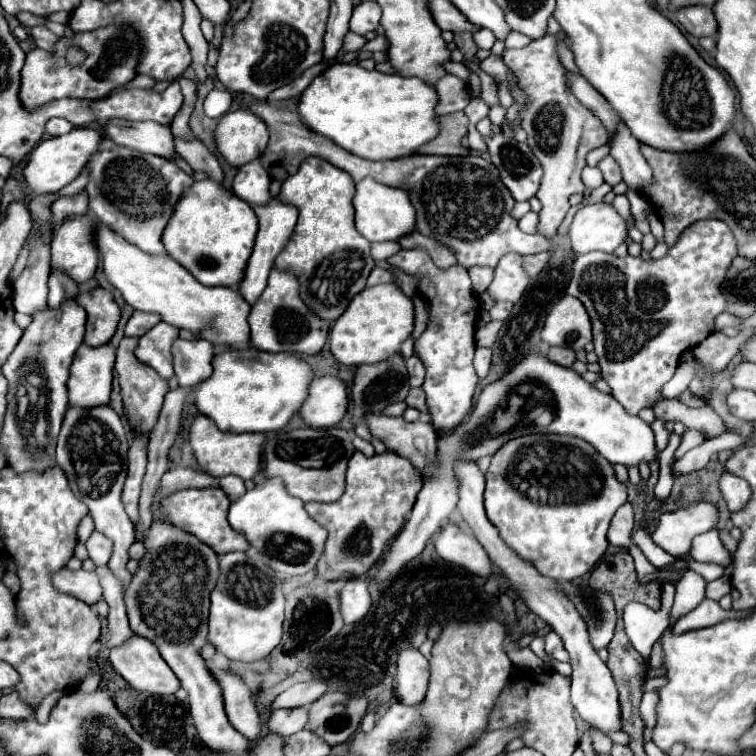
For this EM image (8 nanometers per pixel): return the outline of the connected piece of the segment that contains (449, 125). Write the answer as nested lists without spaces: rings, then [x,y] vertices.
[[[453,112],[447,116],[439,116],[441,120],[441,136],[431,140],[421,148],[421,154],[441,154],[441,156],[465,156],[469,148],[461,144],[467,136],[469,118],[463,112]]]

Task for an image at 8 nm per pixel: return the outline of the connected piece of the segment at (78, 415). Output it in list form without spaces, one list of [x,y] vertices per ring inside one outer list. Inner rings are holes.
[[[109,406],[67,410],[57,440],[57,464],[65,470],[73,494],[87,504],[89,514],[95,520],[95,530],[103,532],[107,538],[113,540],[113,556],[107,566],[117,576],[123,590],[127,590],[131,582],[127,562],[129,546],[135,542],[133,524],[121,504],[123,484],[127,478],[127,448],[129,438],[125,424]]]

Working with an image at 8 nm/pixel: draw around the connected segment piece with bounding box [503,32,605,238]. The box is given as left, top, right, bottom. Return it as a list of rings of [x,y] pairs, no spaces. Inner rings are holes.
[[[563,32],[547,34],[533,40],[525,48],[505,48],[503,62],[515,70],[521,88],[529,94],[531,102],[523,112],[523,130],[527,132],[527,144],[543,166],[543,180],[537,192],[543,208],[539,212],[539,232],[551,238],[569,210],[569,196],[583,192],[581,170],[585,166],[585,156],[589,150],[603,146],[603,124],[575,98],[569,88],[567,70],[559,62],[557,44],[567,42]]]

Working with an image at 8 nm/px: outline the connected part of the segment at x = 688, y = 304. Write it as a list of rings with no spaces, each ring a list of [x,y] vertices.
[[[699,220],[691,224],[661,260],[641,260],[633,256],[617,258],[605,252],[577,256],[567,294],[583,302],[593,324],[593,346],[599,356],[601,376],[611,386],[615,400],[629,414],[637,414],[641,408],[655,405],[661,398],[659,388],[675,374],[681,354],[695,348],[715,330],[713,320],[717,314],[733,312],[735,316],[747,318],[755,312],[755,308],[749,308],[747,304],[727,304],[721,294],[719,284],[735,256],[737,244],[729,232],[729,226],[721,220]]]

